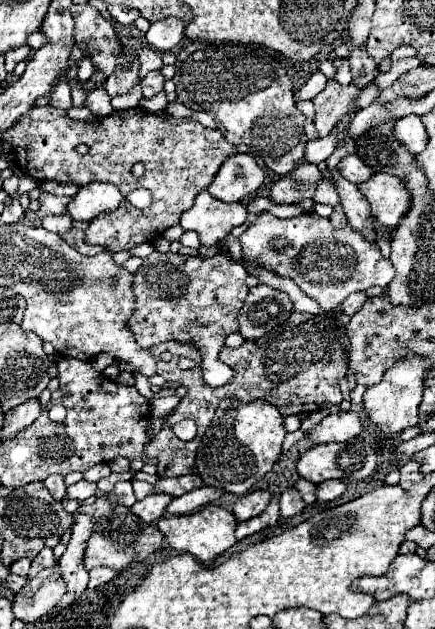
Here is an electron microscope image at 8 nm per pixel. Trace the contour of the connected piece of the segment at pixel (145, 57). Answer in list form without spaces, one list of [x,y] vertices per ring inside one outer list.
[[[138,49],[138,51],[132,51],[132,55],[136,55],[140,59],[140,77],[144,77],[146,73],[154,71],[154,69],[162,69],[162,53],[156,51],[156,49]]]

